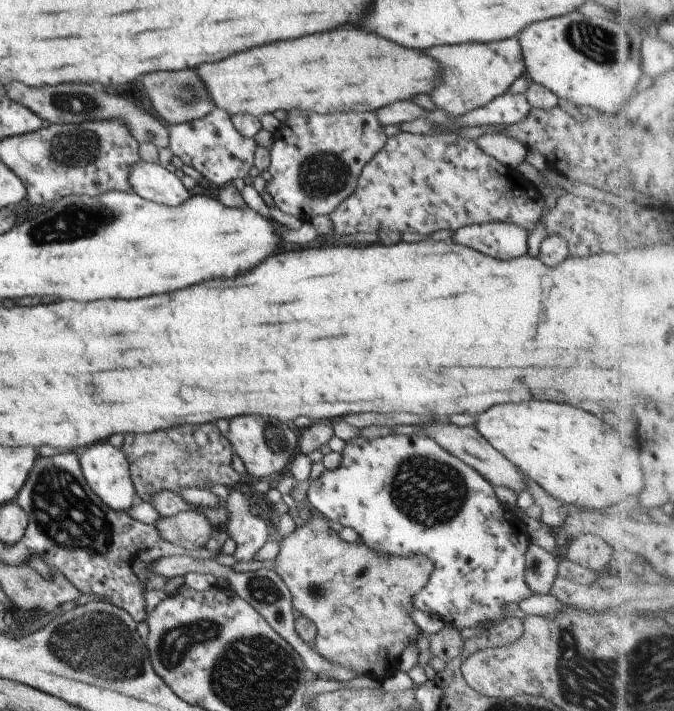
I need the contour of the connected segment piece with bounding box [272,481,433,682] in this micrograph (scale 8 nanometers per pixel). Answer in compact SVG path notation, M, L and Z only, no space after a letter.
M299 481L296 482L293 488L291 489L291 498L295 504L296 518L301 518L304 523L301 526L295 526L293 532L281 538L278 542L278 553L274 558L274 567L273 572L278 574L281 577L281 580L285 583L287 590L290 594L291 606L295 611L296 615L308 618L313 622L315 626L315 640L313 648L317 651L317 654L321 658L325 658L325 662L331 662L331 664L337 664L337 666L343 666L343 668L349 668L355 676L353 678L358 678L360 676L367 676L375 678L378 682L385 679L392 674L397 672L397 663L401 652L405 650L405 646L409 642L417 642L419 638L423 635L422 631L414 624L411 620L409 614L415 610L413 608L413 596L417 592L421 592L421 588L425 586L431 570L433 570L433 562L427 558L427 556L387 556L387 554L377 554L373 550L369 550L365 544L362 543L349 543L345 540L341 540L337 533L329 528L329 520L321 516L321 512L317 512L309 500L307 500L307 487L308 481Z

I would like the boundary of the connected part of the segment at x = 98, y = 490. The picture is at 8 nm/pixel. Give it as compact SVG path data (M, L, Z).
M99 442L78 452L78 462L87 486L95 492L101 502L111 510L127 511L140 501L133 488L128 470L128 462L120 448L115 448L107 442Z

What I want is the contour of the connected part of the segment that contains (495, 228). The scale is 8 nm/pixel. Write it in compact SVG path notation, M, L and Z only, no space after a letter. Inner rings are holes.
M491 221L464 226L454 231L449 239L501 260L523 256L527 250L527 230L513 222Z

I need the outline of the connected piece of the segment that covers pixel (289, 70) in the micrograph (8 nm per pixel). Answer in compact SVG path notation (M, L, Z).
M341 28L329 30L325 34L311 34L285 42L271 42L269 46L259 46L253 50L243 50L241 54L233 54L213 64L201 64L197 68L197 76L205 84L209 102L230 115L249 113L258 117L279 109L299 109L324 115L336 112L370 113L391 102L409 101L417 94L429 95L431 86L437 84L439 66L423 52L405 50L363 30L357 32L355 28Z

